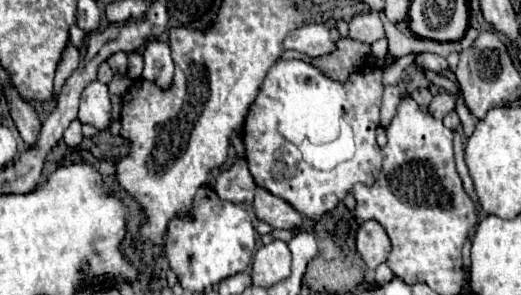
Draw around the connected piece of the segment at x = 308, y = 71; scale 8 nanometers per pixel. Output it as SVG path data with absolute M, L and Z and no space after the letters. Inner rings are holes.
M286 59L276 61L268 71L260 95L250 107L244 123L246 161L256 185L276 193L276 197L288 201L300 215L314 221L344 201L356 183L372 185L382 169L382 151L376 143L382 91L384 87L380 69L356 71L346 83L338 83L324 77L310 63ZM346 125L350 127L356 145L352 159L336 165L332 171L314 169L302 159L298 145L304 139L326 133L326 137L340 137Z

